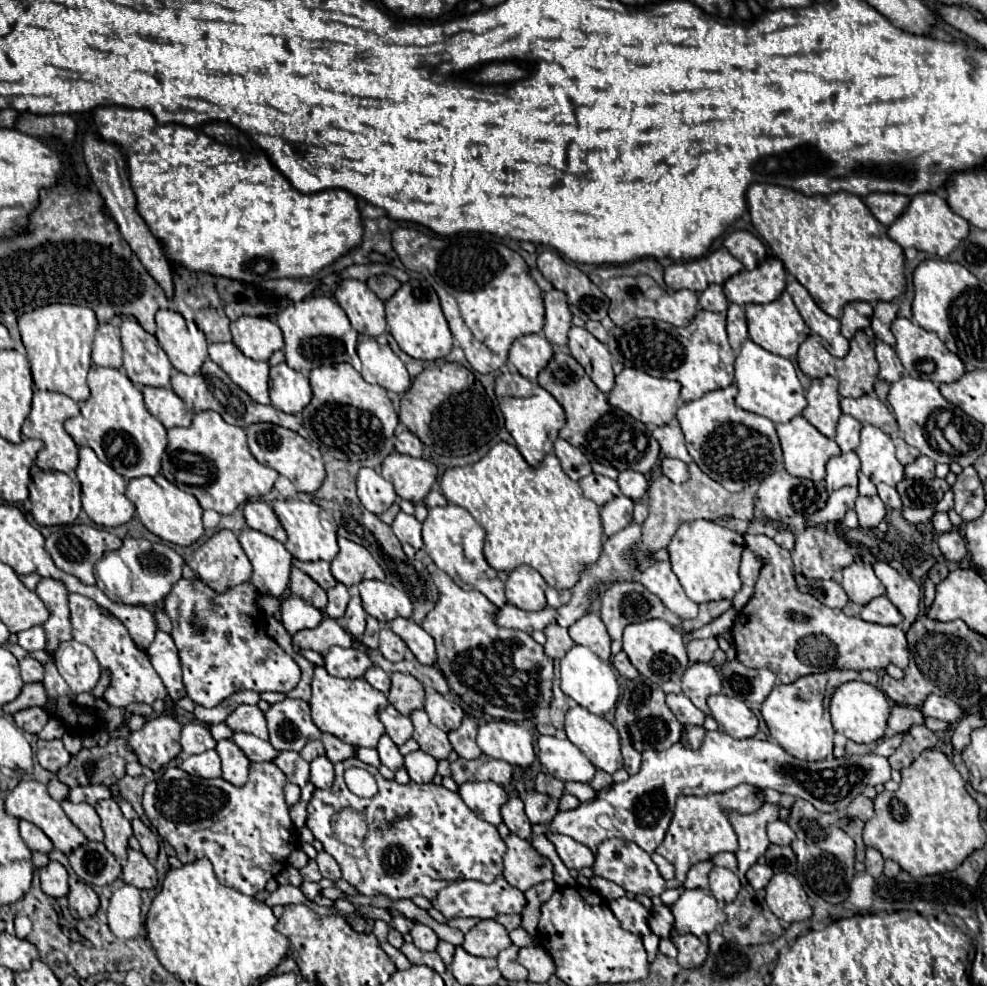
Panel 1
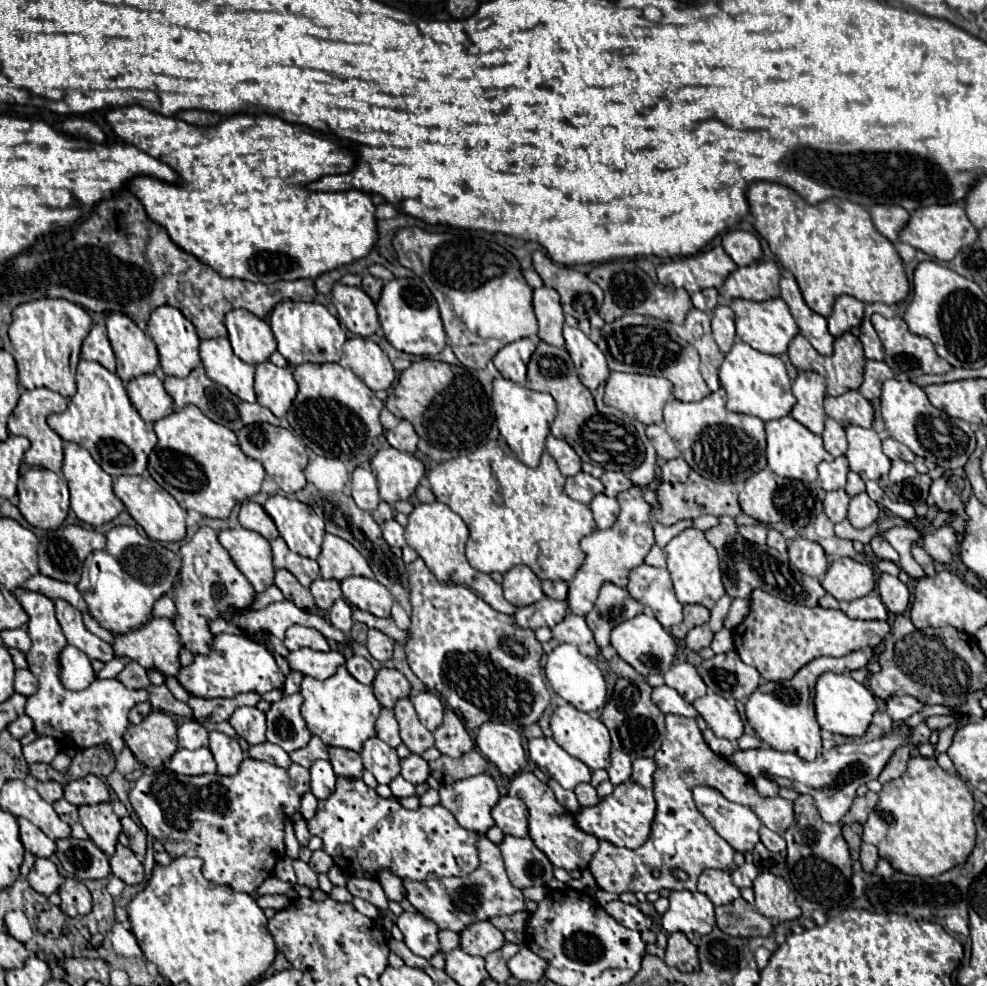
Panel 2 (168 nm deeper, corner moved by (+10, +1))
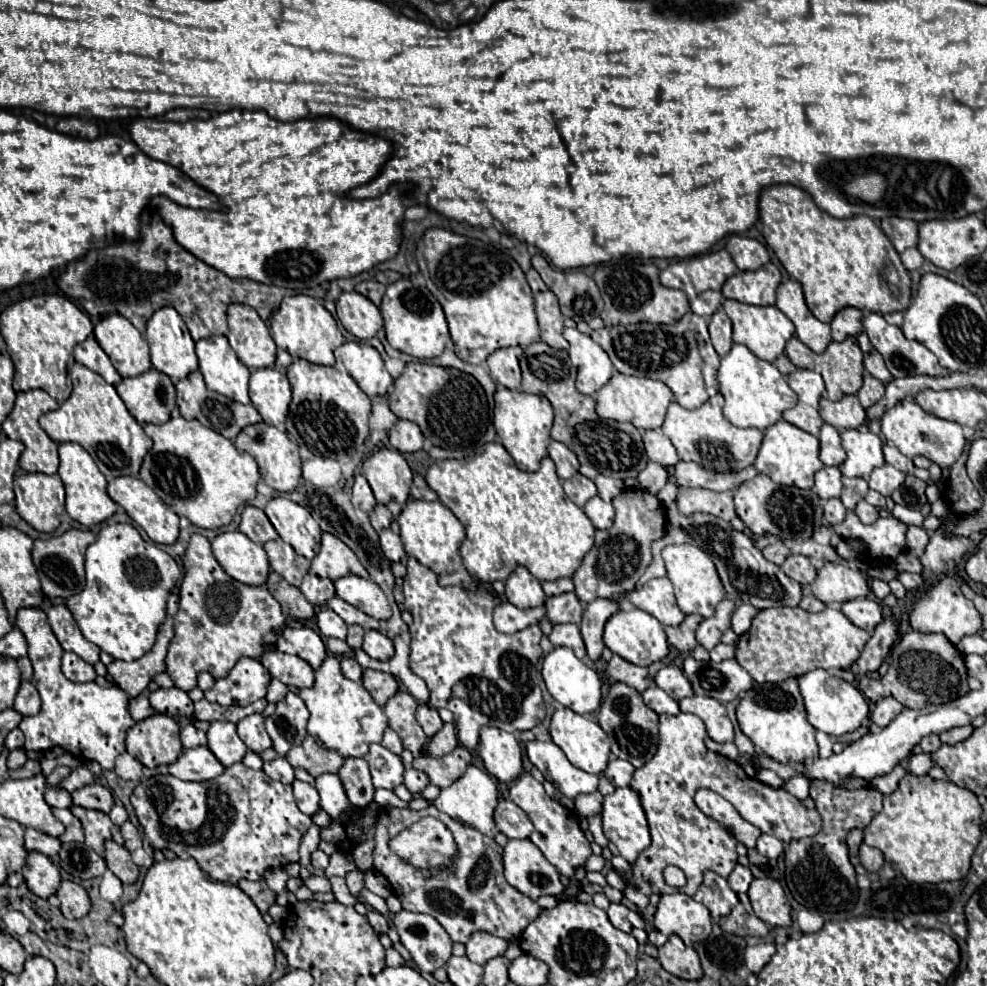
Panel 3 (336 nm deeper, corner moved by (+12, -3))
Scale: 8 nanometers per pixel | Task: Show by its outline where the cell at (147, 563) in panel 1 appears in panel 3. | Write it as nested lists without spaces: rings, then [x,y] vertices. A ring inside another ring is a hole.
[[[109,524],[101,528],[97,540],[87,548],[85,570],[87,570],[85,590],[65,600],[65,606],[77,620],[81,634],[117,660],[141,658],[145,652],[153,648],[157,630],[167,616],[167,598],[181,576],[177,562],[161,548],[145,542],[131,524]]]

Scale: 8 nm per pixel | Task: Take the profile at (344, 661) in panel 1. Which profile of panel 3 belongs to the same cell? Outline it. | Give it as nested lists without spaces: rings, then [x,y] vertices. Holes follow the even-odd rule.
[[[267,650],[261,656],[261,664],[273,678],[287,686],[309,688],[313,684],[313,668],[299,656],[283,654],[279,650]]]

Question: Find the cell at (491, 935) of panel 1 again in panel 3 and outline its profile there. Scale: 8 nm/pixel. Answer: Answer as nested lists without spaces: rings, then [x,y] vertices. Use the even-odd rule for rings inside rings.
[[[475,932],[467,942],[467,958],[481,966],[491,958],[503,956],[505,950],[507,950],[507,940],[491,936],[487,932]]]

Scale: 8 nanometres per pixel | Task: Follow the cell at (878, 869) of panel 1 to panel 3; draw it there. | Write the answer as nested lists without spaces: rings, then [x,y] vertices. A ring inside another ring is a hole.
[[[861,844],[859,858],[861,858],[861,864],[865,866],[867,872],[879,872],[881,866],[885,864],[883,852],[877,850],[877,848],[871,848],[871,846],[867,846],[867,844]]]

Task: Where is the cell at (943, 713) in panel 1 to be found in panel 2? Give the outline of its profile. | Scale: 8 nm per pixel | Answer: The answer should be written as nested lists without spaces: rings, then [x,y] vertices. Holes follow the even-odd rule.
[[[893,696],[887,700],[887,712],[893,720],[905,720],[915,712],[921,712],[925,704],[915,696]]]

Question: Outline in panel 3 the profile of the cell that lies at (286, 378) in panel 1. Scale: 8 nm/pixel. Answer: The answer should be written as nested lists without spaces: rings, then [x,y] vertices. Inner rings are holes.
[[[273,368],[253,370],[249,380],[249,398],[265,424],[279,426],[285,422],[291,402],[291,386],[287,376]]]

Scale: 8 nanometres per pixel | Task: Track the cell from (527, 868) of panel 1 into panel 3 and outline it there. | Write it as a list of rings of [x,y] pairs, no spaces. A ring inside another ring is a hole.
[[[509,840],[503,852],[505,878],[525,896],[537,900],[539,896],[557,896],[565,890],[557,868],[547,862],[541,850],[527,840]]]

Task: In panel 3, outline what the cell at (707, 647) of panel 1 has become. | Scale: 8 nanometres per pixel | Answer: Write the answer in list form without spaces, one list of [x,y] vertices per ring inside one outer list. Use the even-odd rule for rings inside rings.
[[[725,596],[725,598],[719,602],[719,606],[717,606],[715,616],[705,618],[705,620],[699,624],[699,628],[697,628],[697,632],[695,632],[697,642],[699,642],[701,646],[705,646],[707,650],[713,650],[713,648],[721,642],[723,632],[731,628],[731,614],[733,614],[735,608],[737,608],[737,602],[735,602],[733,598],[729,598],[729,596]]]

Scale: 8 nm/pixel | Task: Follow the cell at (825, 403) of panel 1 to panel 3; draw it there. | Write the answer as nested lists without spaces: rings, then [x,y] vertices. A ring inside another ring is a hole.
[[[795,370],[787,374],[787,384],[797,394],[797,404],[783,412],[783,420],[817,436],[823,426],[823,418],[819,416],[819,398],[825,392],[821,374],[813,370]]]

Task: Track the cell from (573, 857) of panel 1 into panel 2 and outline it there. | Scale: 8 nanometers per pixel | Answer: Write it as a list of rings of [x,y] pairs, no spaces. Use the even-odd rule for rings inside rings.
[[[521,772],[511,780],[509,786],[509,794],[517,796],[525,802],[527,812],[529,812],[529,836],[535,842],[535,846],[545,852],[545,856],[553,862],[553,866],[563,868],[567,872],[571,870],[585,870],[591,856],[597,852],[599,844],[595,836],[589,836],[585,832],[581,832],[575,824],[573,824],[573,814],[567,812],[555,798],[553,790],[543,784],[541,780],[537,780],[531,772]]]

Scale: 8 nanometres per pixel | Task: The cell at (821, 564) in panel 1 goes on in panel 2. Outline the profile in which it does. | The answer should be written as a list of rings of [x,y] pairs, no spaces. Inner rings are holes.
[[[793,538],[789,542],[789,560],[799,572],[813,578],[821,578],[829,568],[823,546],[807,538]]]

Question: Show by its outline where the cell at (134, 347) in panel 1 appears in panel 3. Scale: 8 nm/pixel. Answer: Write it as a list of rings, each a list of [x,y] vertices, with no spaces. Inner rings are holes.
[[[109,314],[95,326],[93,334],[123,378],[143,374],[151,368],[147,340],[127,318]]]

